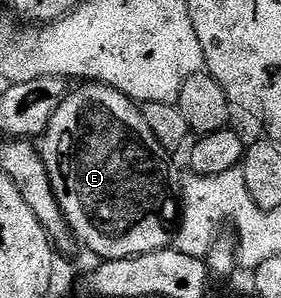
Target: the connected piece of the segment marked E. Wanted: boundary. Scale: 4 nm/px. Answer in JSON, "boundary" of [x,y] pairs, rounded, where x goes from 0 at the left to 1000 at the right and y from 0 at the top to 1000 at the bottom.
{"boundary":[[[288,279],[270,289],[274,302],[249,309],[235,322],[231,342],[210,359],[167,426],[160,456],[142,463],[139,510],[146,540],[167,560],[167,587],[181,601],[181,628],[192,654],[203,658],[210,695],[238,735],[260,792],[278,812],[288,809],[345,859],[359,876],[409,876],[416,869],[452,869],[456,862],[491,862],[523,856],[537,842],[598,836],[623,809],[623,758],[637,742],[637,661],[623,644],[623,621],[601,604],[616,594],[616,567],[601,557],[594,503],[573,490],[566,466],[537,453],[537,426],[523,426],[523,399],[509,399],[502,352],[466,336],[452,319],[409,305],[388,285],[352,285],[342,279]]]}

